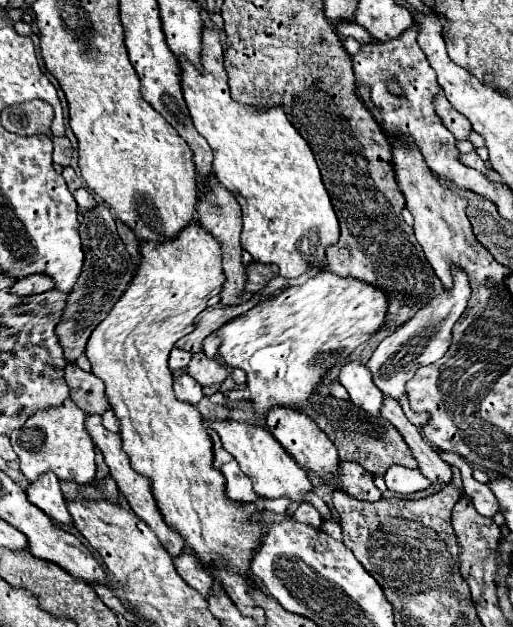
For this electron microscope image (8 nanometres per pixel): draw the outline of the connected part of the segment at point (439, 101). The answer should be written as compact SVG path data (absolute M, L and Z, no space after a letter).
M440 94L436 98L436 114L442 118L444 126L458 138L458 142L460 142L458 150L464 150L464 152L474 150L474 144L468 140L468 134L472 132L469 120L452 107L444 94Z

